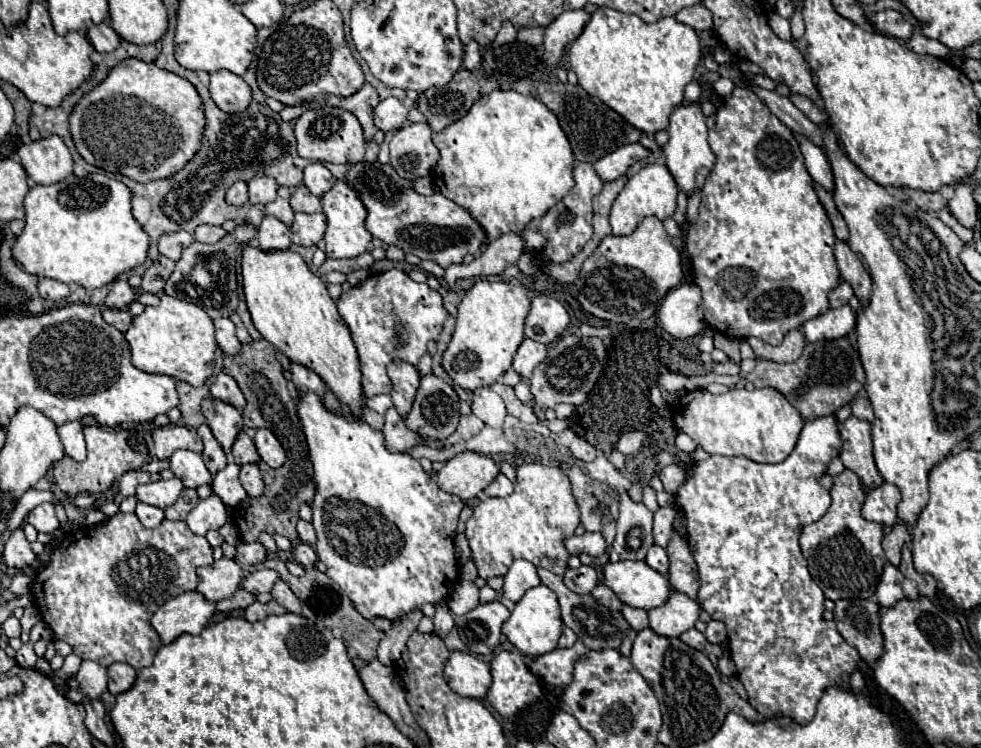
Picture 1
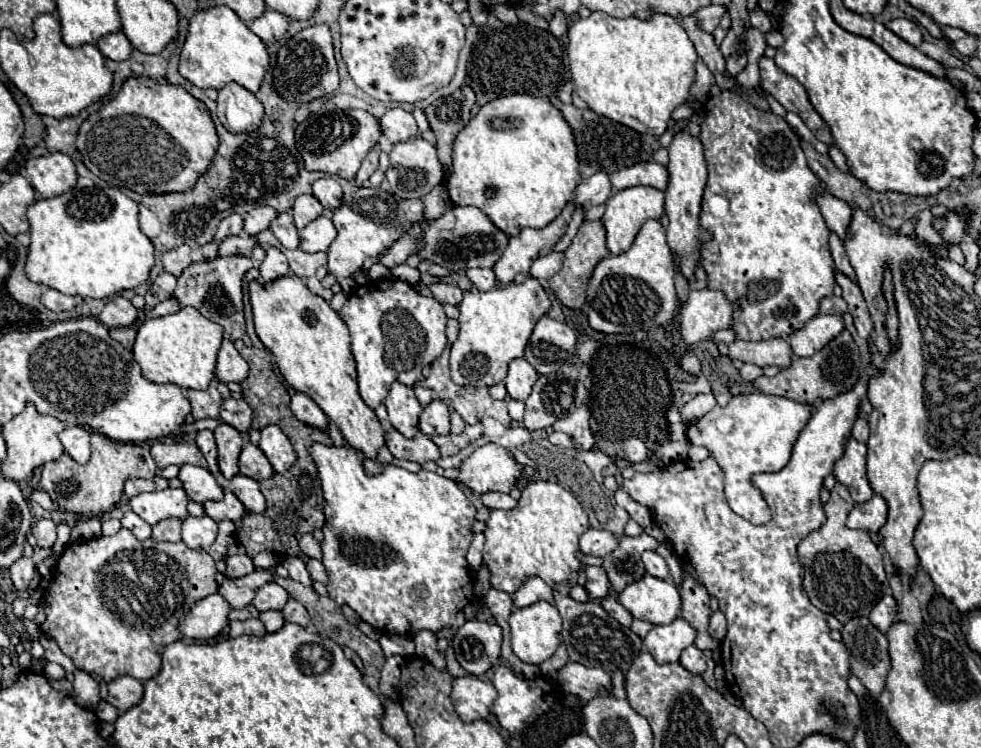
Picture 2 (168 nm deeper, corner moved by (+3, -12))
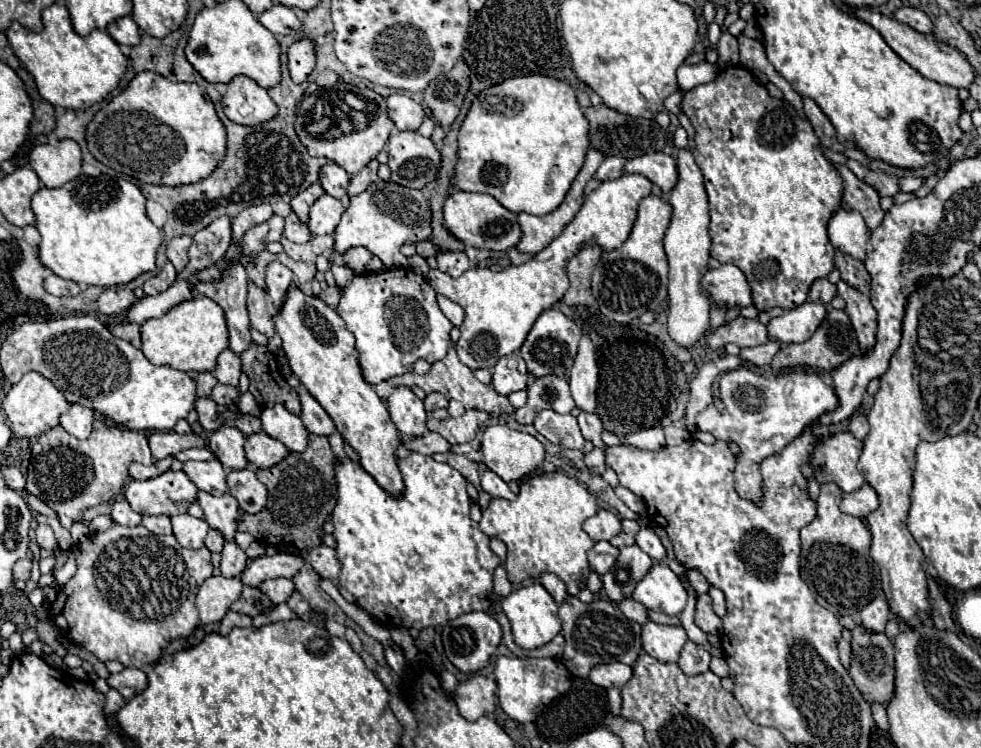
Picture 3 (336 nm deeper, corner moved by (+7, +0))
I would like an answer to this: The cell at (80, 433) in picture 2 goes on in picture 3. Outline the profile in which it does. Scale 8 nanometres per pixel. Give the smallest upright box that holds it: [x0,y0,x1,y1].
[61,405,93,439]

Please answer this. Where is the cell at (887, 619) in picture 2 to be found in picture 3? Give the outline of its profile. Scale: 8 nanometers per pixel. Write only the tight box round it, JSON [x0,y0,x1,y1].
[861,597,889,631]

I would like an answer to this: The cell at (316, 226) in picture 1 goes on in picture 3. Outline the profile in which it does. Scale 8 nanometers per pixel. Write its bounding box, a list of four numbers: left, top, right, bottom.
[309,195,345,235]

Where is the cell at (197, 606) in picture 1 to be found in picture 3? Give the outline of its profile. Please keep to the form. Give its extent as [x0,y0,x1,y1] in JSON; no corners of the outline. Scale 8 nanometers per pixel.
[197,577,241,623]

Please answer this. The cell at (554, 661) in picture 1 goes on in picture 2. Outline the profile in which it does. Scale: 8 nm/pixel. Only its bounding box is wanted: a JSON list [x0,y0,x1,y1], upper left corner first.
[553,663,613,701]

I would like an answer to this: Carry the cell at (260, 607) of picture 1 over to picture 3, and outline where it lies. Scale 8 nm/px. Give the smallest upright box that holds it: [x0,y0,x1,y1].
[219,611,253,635]

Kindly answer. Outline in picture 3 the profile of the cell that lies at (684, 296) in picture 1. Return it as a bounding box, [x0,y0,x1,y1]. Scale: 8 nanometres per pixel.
[701,265,751,307]

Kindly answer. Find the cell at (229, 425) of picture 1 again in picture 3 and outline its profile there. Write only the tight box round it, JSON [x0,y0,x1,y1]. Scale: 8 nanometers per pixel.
[209,425,247,471]

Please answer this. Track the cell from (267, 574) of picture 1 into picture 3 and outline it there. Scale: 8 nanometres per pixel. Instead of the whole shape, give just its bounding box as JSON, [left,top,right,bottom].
[259,577,295,603]

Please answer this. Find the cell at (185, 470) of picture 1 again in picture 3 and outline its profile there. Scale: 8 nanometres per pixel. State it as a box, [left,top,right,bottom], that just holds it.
[183,459,227,495]

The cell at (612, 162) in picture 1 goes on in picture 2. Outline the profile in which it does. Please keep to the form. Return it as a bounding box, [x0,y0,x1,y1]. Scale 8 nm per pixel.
[611,161,669,191]

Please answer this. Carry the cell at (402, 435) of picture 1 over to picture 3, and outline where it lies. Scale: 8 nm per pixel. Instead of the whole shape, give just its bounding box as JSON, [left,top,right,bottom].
[403,431,451,455]

